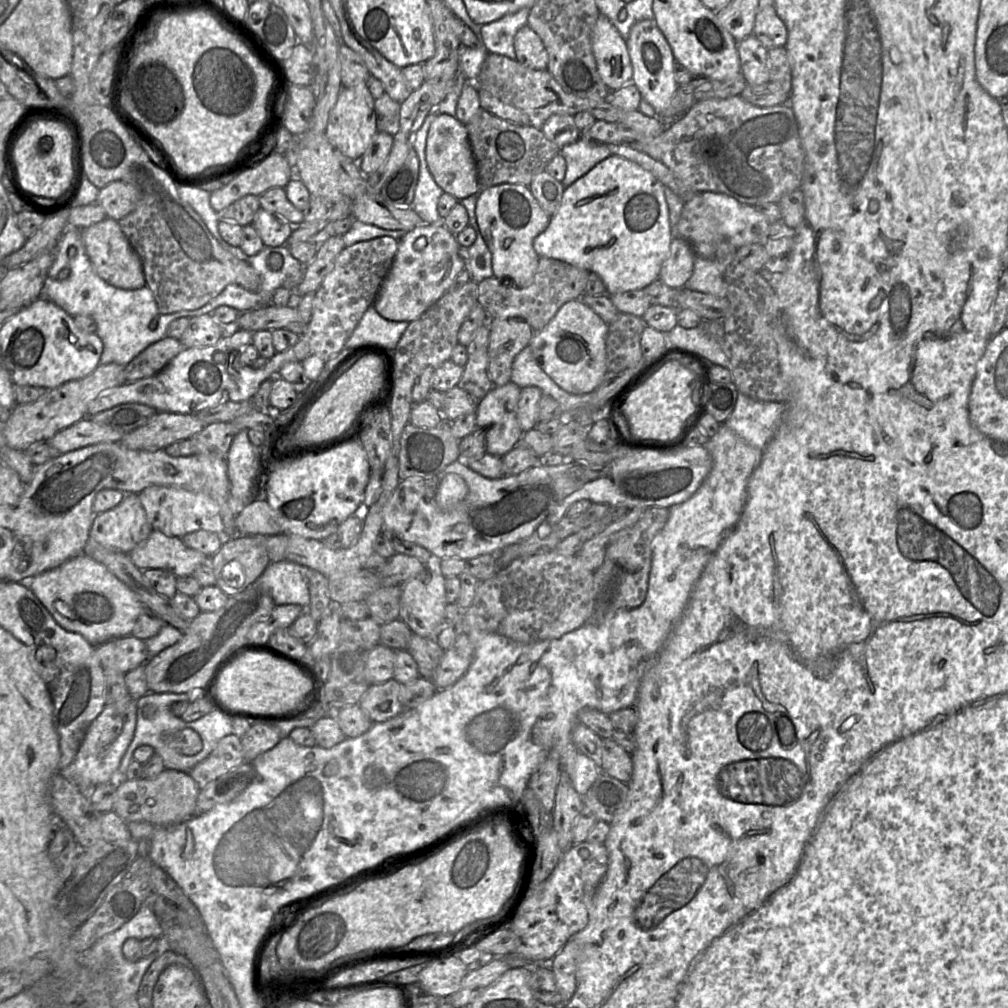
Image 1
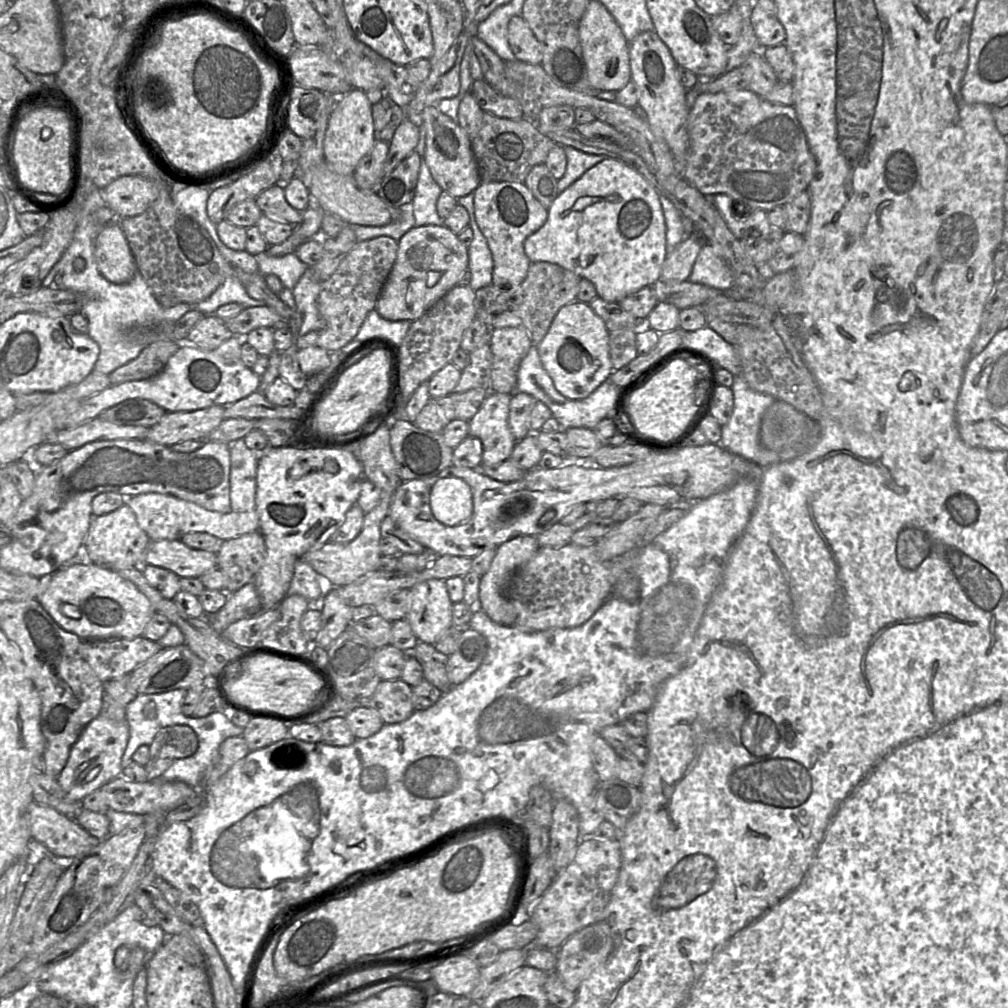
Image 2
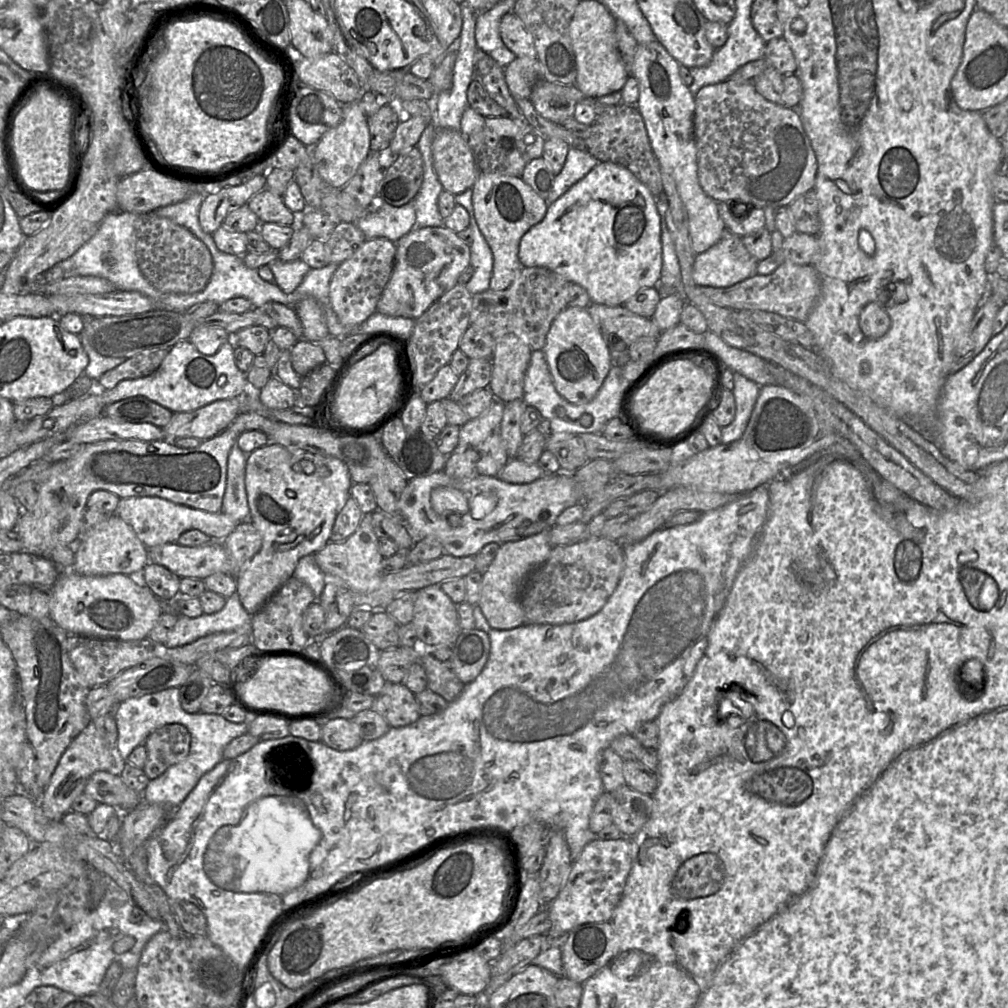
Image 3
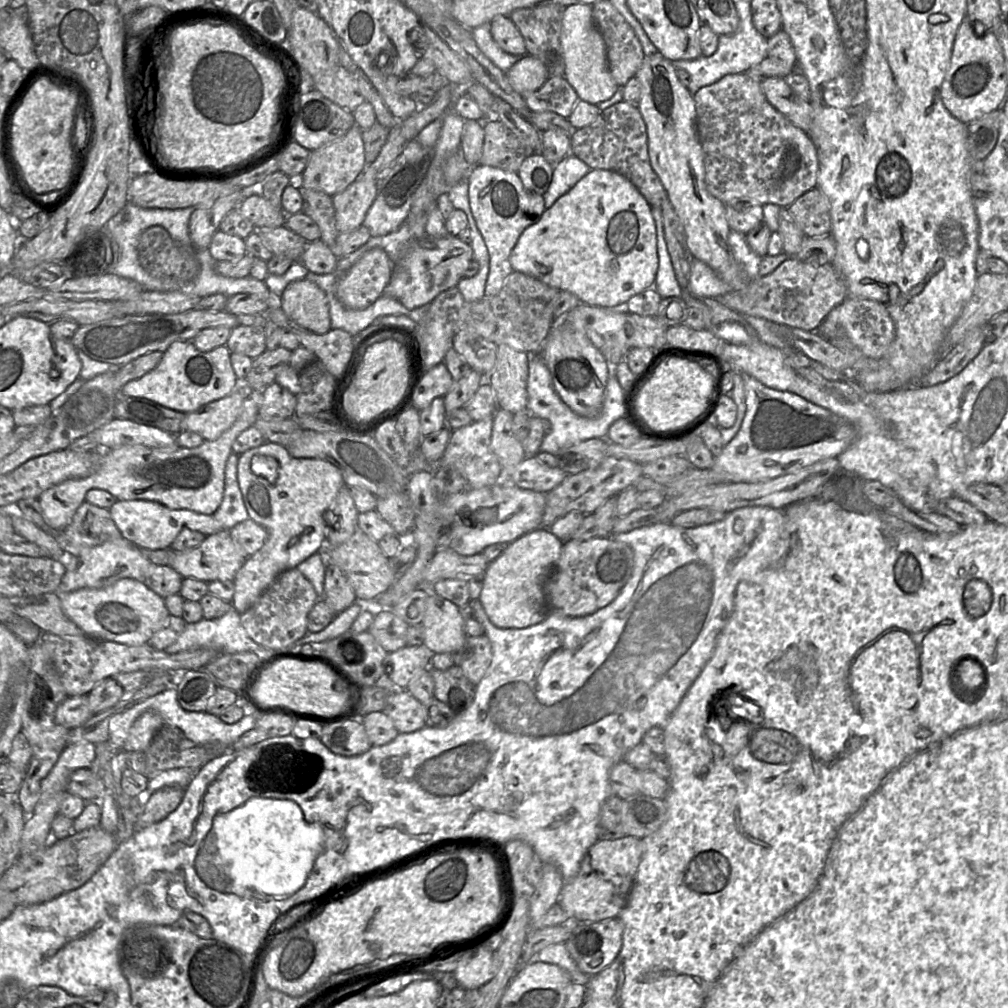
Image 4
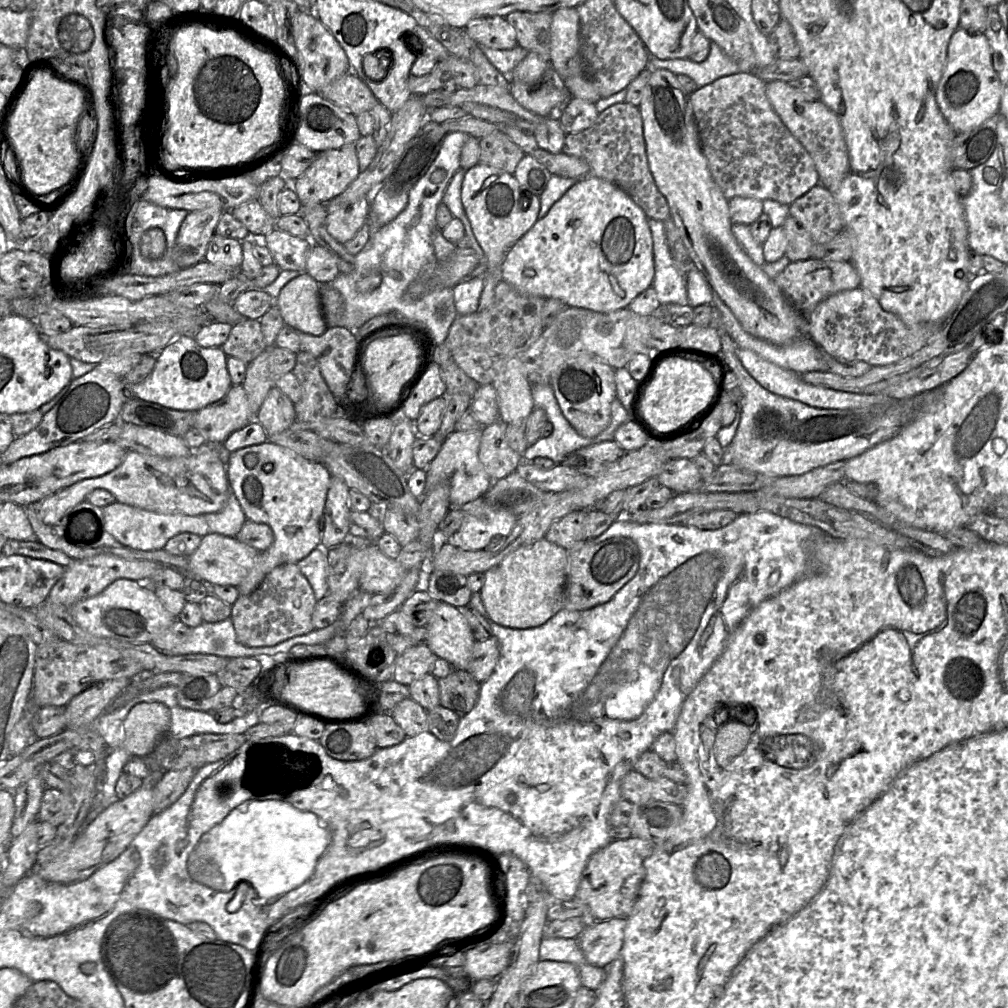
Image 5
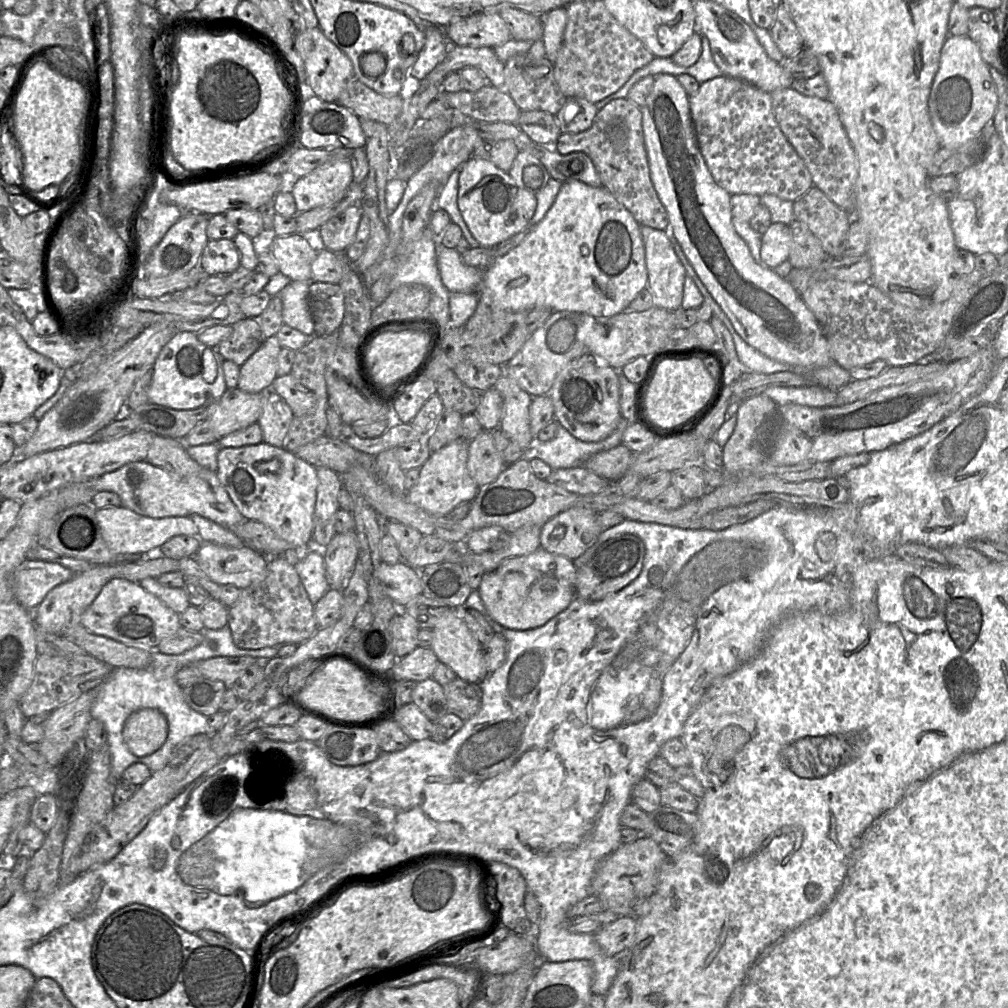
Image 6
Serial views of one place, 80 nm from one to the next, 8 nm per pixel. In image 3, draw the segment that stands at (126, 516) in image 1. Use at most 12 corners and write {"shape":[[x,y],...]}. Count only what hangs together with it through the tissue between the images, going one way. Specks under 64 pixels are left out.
{"shape":[[112,514],[81,536],[72,571],[137,576],[148,549]]}

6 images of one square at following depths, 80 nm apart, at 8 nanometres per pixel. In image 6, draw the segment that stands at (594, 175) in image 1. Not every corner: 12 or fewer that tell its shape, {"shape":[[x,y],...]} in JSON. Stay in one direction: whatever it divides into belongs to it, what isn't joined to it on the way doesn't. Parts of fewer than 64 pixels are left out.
{"shape":[[562,183],[483,270],[503,310],[611,317],[646,289],[640,225]]}

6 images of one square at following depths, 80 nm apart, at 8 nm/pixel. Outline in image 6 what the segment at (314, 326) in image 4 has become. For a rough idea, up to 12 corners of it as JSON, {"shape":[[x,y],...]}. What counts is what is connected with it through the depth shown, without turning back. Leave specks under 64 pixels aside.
{"shape":[[291,281],[279,296],[284,324],[314,336],[310,281]]}

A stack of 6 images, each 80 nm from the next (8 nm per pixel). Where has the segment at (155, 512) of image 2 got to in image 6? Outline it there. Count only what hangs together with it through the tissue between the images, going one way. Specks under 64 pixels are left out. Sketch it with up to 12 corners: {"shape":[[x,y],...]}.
{"shape":[[96,509],[118,554],[151,555],[175,536],[198,537],[188,516],[150,518]]}

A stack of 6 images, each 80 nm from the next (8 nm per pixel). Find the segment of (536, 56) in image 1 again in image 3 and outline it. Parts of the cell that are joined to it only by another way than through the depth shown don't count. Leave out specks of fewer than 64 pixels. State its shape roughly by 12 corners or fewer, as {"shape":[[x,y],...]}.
{"shape":[[515,14],[499,32],[516,57],[536,58],[533,38]]}

